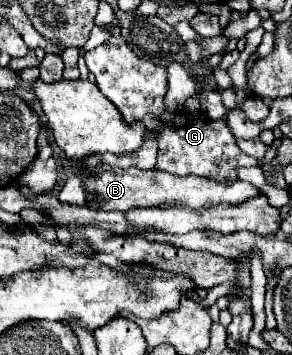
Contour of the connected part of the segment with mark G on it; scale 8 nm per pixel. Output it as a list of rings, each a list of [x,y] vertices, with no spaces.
[[[109,37],[99,47],[87,51],[85,61],[89,71],[93,71],[97,77],[97,87],[121,111],[125,123],[143,121],[145,139],[157,133],[159,151],[153,169],[173,175],[199,175],[219,183],[233,183],[239,167],[259,165],[257,159],[239,151],[225,119],[209,119],[205,113],[191,115],[187,111],[169,113],[163,103],[169,89],[167,67],[141,59],[121,37]]]

